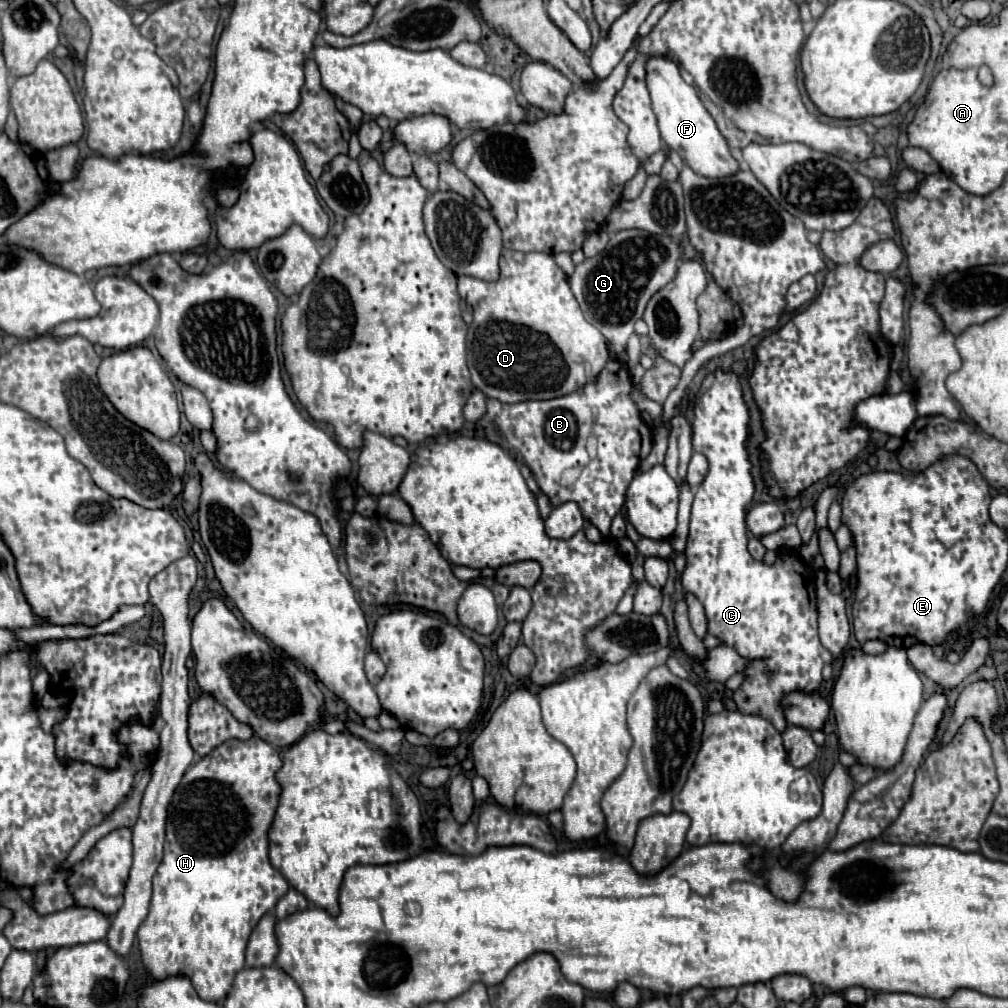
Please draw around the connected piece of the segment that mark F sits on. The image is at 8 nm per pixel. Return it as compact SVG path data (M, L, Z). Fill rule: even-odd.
M650 56L646 60L646 86L652 100L652 110L658 118L658 128L670 150L678 152L694 172L700 176L730 176L740 170L740 164L732 158L724 136L718 132L712 116L702 106L698 92L686 84L680 76L680 68L666 56Z

